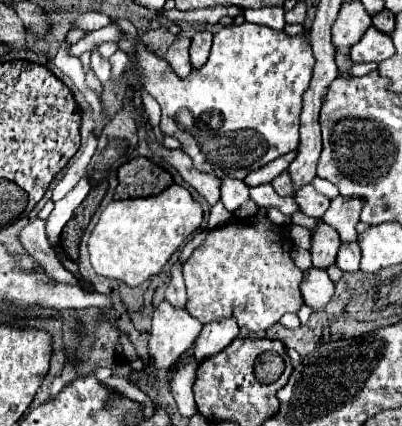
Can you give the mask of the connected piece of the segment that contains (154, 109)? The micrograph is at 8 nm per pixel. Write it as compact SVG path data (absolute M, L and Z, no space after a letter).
M142 91L141 99L143 106L146 109L146 113L148 114L150 124L152 124L154 133L156 134L156 138L158 138L158 142L162 144L162 132L160 132L160 128L159 128L160 119L161 119L160 105L146 91Z

